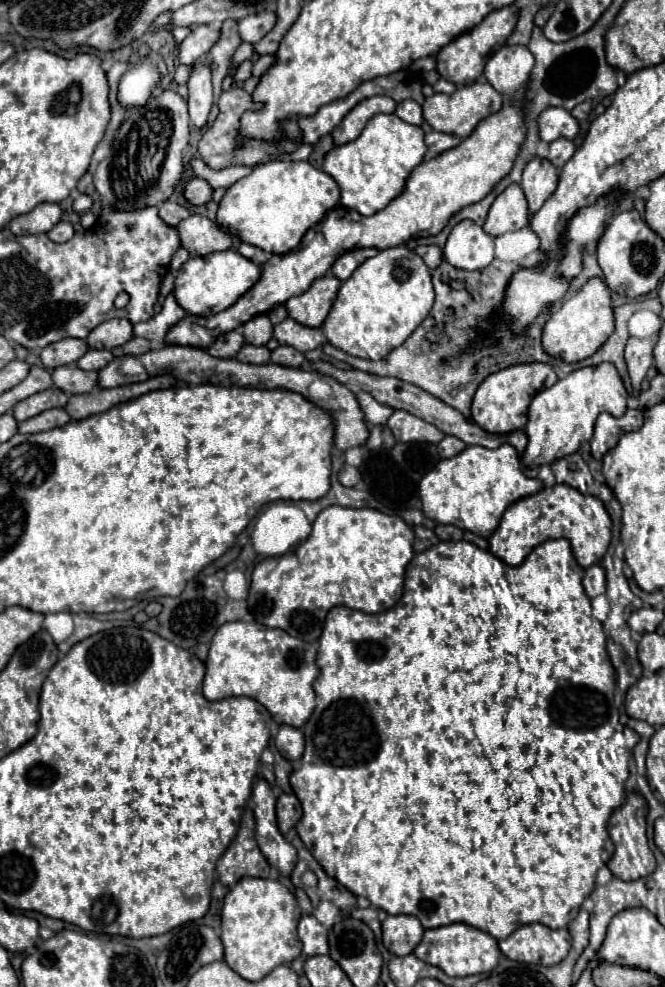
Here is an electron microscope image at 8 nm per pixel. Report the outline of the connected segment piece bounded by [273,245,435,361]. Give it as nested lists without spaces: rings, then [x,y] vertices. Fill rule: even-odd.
[[[405,245],[389,247],[367,259],[355,273],[341,283],[333,307],[323,327],[305,327],[287,317],[275,325],[275,339],[299,351],[311,351],[325,343],[343,349],[349,355],[377,361],[399,347],[421,325],[433,305],[431,271],[425,261]]]

